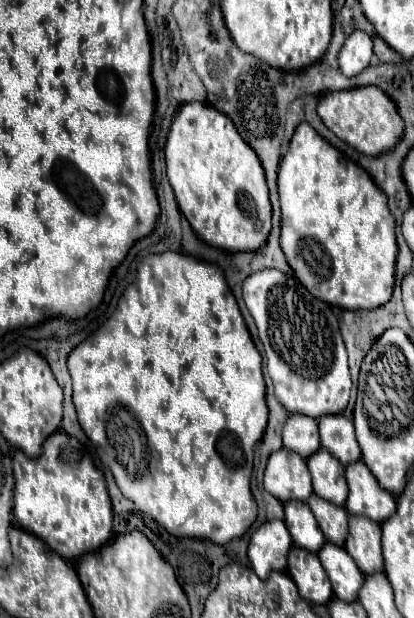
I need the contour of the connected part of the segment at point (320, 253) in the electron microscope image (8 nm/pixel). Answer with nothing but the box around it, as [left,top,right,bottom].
[278,123,398,309]

